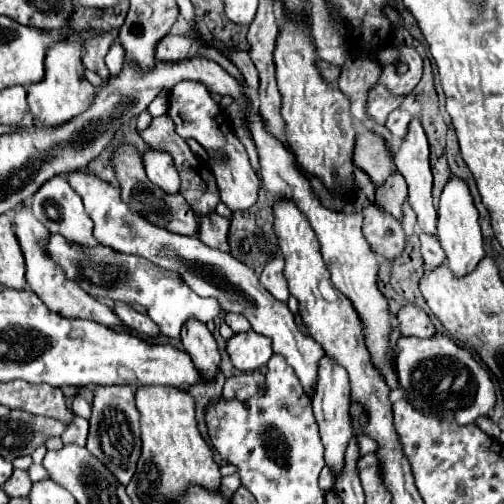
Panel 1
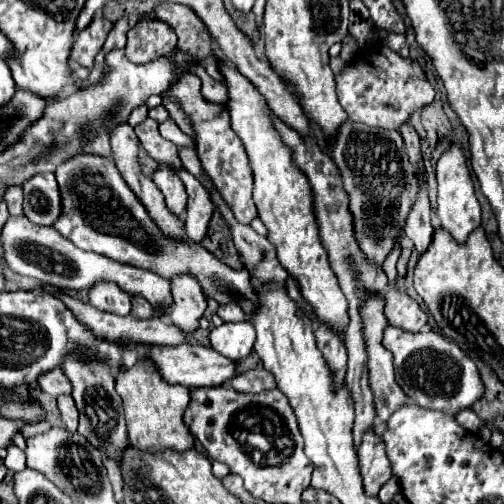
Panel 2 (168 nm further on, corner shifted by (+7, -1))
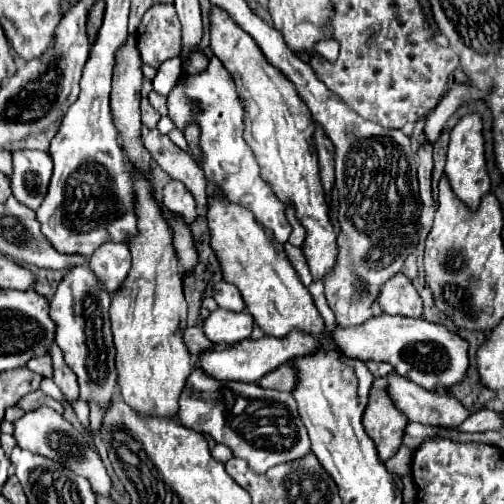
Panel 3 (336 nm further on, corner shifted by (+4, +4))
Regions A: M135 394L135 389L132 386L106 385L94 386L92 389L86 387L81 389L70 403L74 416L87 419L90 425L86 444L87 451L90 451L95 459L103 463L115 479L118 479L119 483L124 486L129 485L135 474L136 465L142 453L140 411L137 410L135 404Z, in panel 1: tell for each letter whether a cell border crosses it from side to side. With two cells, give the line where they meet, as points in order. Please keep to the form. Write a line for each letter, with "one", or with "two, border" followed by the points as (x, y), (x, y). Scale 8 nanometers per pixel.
A: two, border (92, 388), (93, 398), (91, 400), (89, 420)

